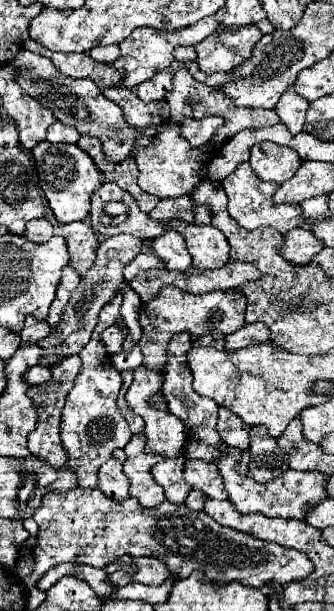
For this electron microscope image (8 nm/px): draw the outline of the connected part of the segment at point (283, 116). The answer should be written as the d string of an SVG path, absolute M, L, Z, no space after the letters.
M290 85L284 95L280 97L278 105L276 105L276 113L280 117L280 121L290 129L290 133L300 133L306 121L306 109L310 107L310 103L300 97L294 89L294 85Z

